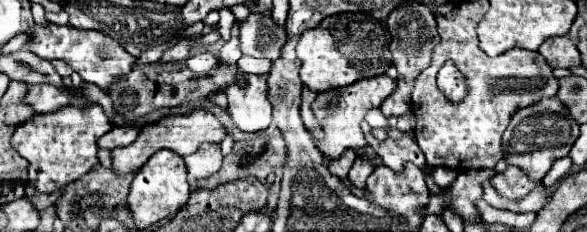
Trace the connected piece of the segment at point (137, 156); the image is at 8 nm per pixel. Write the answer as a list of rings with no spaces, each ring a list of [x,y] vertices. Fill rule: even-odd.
[[[194,108],[192,112],[188,114],[180,114],[180,116],[168,116],[168,118],[162,118],[158,120],[156,124],[148,124],[142,128],[140,136],[128,144],[128,146],[120,146],[120,148],[114,148],[112,150],[112,168],[118,172],[118,174],[128,174],[128,172],[136,172],[138,168],[142,168],[148,158],[152,154],[156,154],[158,150],[162,148],[168,148],[168,150],[174,150],[176,154],[180,156],[188,156],[188,154],[194,154],[200,144],[204,142],[214,142],[214,144],[220,144],[222,140],[226,138],[226,128],[218,124],[218,118],[204,110],[204,108]]]

